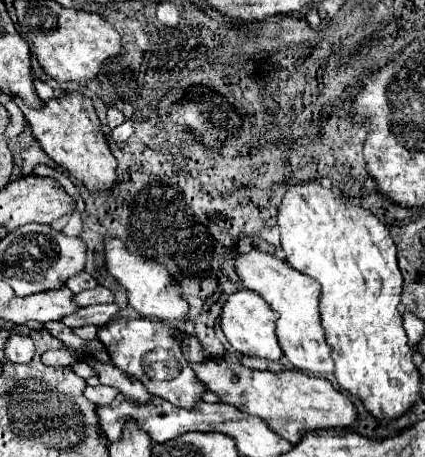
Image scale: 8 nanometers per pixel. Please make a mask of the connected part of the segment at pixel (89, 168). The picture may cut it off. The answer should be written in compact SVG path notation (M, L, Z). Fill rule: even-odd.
M69 91L59 99L45 101L45 107L35 111L29 109L21 99L17 99L19 109L33 129L33 137L39 141L41 149L75 179L79 179L91 193L113 191L117 183L117 159L109 149L109 141L101 131L101 121L93 109L89 97Z

